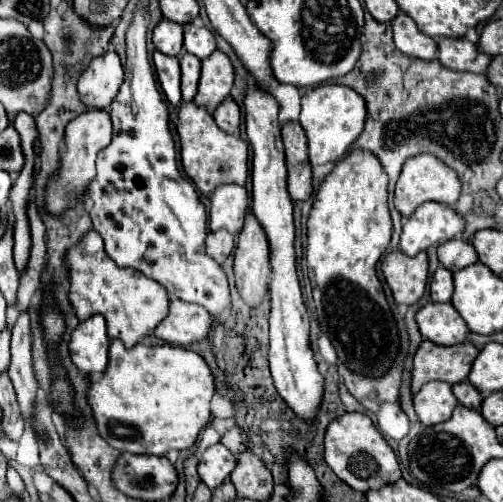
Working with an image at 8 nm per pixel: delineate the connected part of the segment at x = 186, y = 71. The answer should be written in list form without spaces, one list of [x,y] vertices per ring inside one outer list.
[[[183,53],[179,63],[181,63],[181,93],[183,93],[183,99],[193,101],[193,95],[195,95],[197,83],[199,83],[201,61],[191,53]]]

